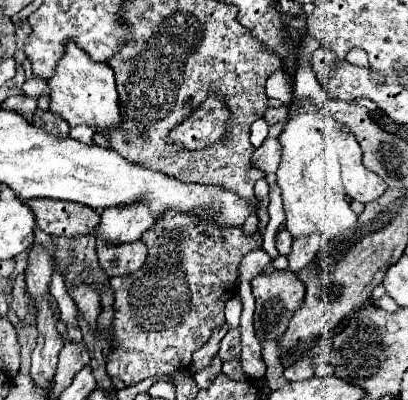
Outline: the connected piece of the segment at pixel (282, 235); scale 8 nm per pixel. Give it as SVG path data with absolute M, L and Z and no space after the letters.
M280 229L276 233L276 249L278 249L278 253L280 255L288 255L290 253L290 247L292 247L292 241L294 241L294 237L290 235L290 231Z

